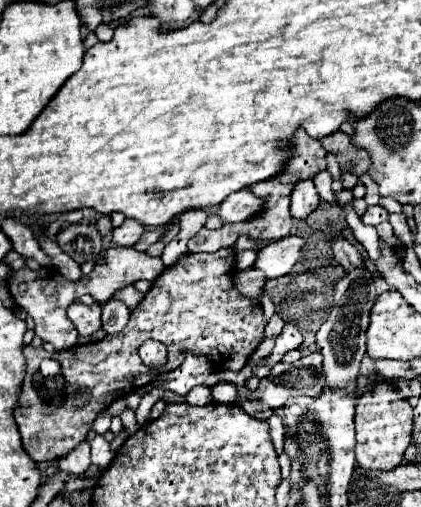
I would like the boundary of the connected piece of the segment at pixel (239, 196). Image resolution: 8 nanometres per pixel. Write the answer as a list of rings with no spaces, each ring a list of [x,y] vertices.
[[[248,188],[234,192],[220,204],[218,216],[224,222],[244,222],[256,218],[264,210],[264,200],[260,200],[254,192]]]

